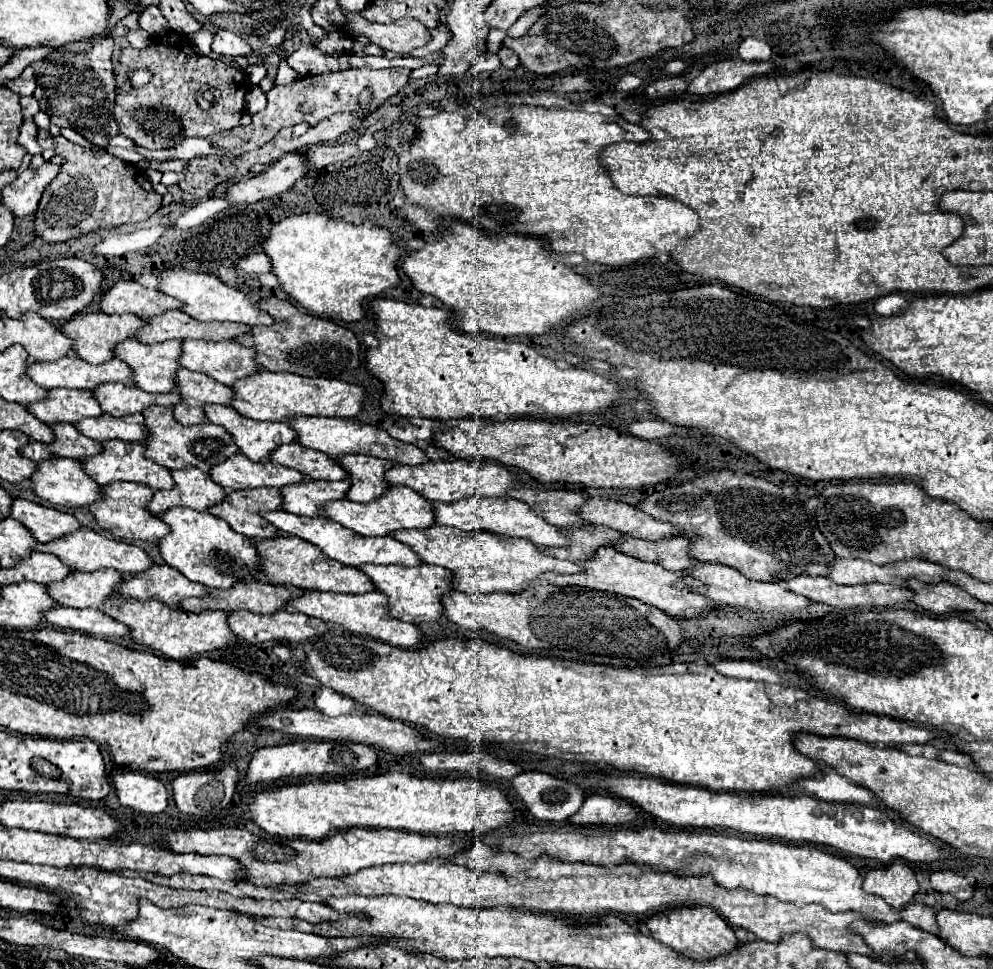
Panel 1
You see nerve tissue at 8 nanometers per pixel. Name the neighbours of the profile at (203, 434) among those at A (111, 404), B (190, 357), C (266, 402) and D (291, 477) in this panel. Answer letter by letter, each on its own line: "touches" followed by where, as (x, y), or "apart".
A: touches (156, 405)
B: apart
C: apart
D: touches (222, 461)

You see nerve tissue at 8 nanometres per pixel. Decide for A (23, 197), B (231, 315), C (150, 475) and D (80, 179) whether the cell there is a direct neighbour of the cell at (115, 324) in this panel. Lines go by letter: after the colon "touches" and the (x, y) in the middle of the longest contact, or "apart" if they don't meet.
A: apart
B: apart
C: apart
D: apart

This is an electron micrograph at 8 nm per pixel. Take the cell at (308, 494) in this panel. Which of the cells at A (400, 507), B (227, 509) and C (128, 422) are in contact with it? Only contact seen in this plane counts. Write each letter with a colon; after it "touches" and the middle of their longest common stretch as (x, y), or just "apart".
A: touches (329, 502)
B: touches (282, 498)
C: apart

